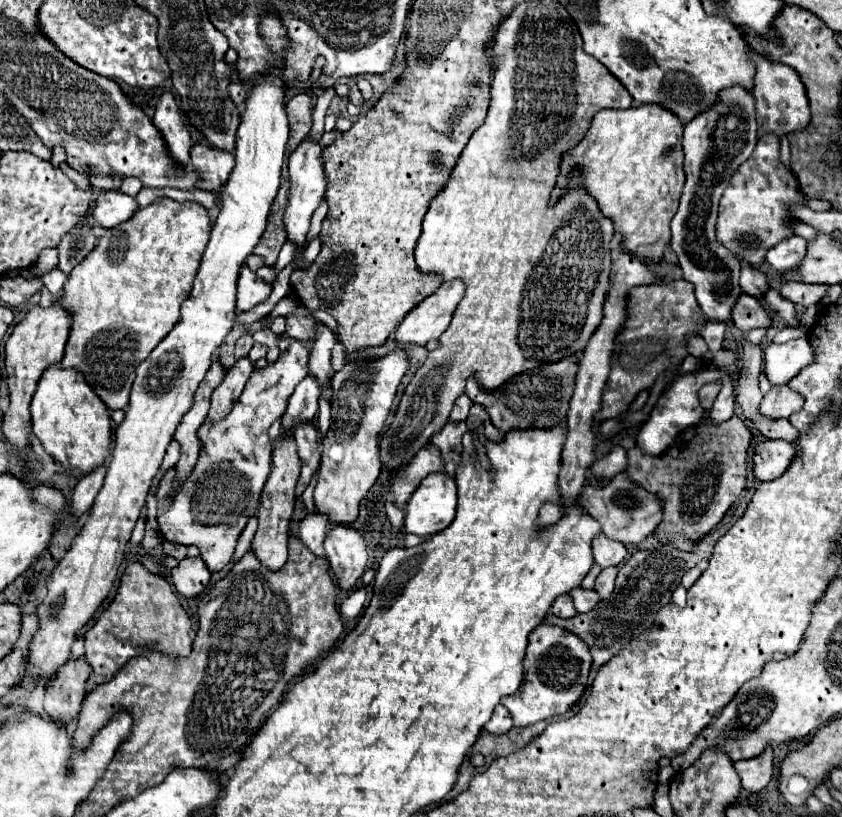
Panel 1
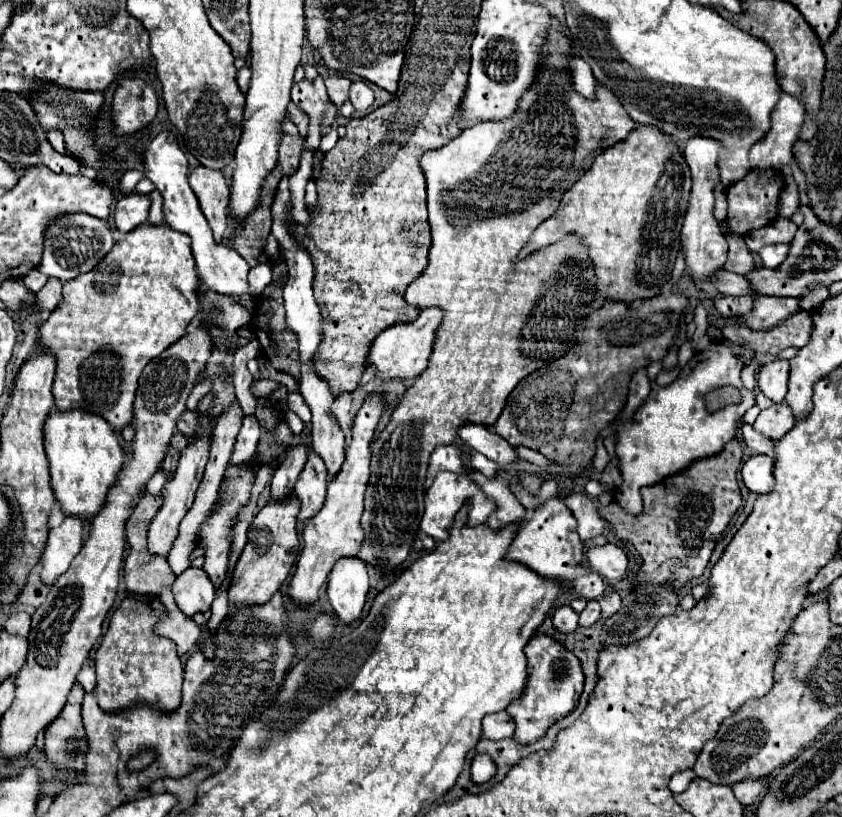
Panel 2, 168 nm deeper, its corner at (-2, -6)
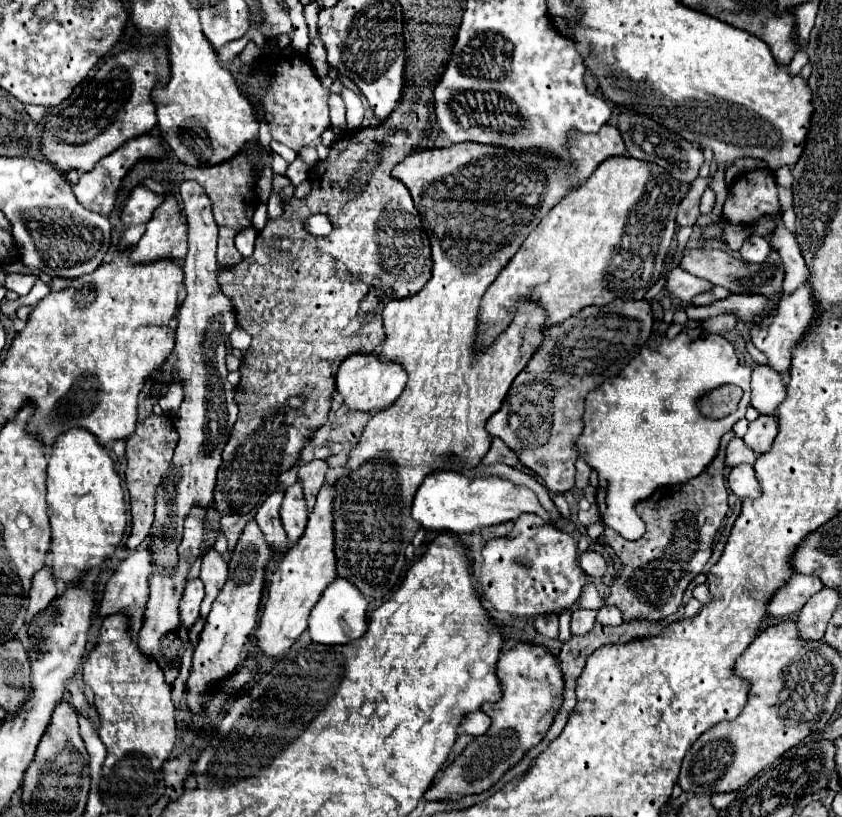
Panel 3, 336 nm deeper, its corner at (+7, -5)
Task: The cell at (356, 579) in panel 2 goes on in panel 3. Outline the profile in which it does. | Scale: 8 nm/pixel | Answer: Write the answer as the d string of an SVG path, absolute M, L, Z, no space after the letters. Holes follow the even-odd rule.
M336 577L330 587L324 589L320 601L314 605L308 617L308 633L314 643L320 645L348 645L368 631L368 601L350 585L350 581L342 581Z

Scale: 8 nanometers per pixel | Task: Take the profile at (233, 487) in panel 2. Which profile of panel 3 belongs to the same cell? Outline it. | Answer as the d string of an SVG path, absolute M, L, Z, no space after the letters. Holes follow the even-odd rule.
M204 555L200 579L206 587L206 597L204 597L202 609L200 609L200 619L206 623L210 607L228 579L228 563L224 561L224 557L222 555Z

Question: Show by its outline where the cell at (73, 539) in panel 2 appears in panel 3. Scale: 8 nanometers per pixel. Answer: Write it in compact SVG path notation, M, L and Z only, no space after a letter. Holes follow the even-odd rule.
M44 567L44 573L38 573L38 577L34 579L34 585L30 589L30 605L28 605L28 615L30 619L36 617L38 613L42 613L50 601L54 601L60 593L56 591L56 581L54 577L50 577L50 567Z

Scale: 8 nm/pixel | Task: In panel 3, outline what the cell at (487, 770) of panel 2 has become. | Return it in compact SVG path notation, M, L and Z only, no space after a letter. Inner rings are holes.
M518 643L500 655L496 675L502 685L502 699L482 705L482 711L486 711L492 719L490 729L486 735L470 741L466 749L444 769L442 777L438 777L424 793L426 801L458 801L462 797L488 791L508 769L520 763L526 751L546 737L562 701L562 673L558 673L558 661L554 661L554 657L538 645Z

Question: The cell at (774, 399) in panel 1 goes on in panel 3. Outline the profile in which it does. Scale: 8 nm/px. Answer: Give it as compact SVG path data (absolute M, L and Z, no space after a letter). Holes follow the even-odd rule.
M758 417L748 425L748 433L742 437L744 443L754 451L754 453L768 453L772 447L772 441L778 433L778 423L774 417Z

